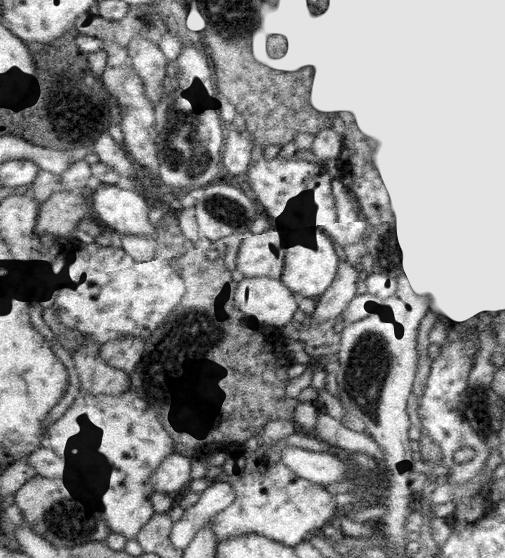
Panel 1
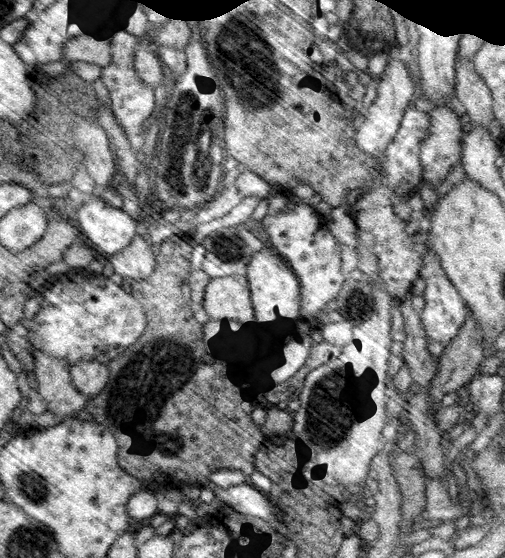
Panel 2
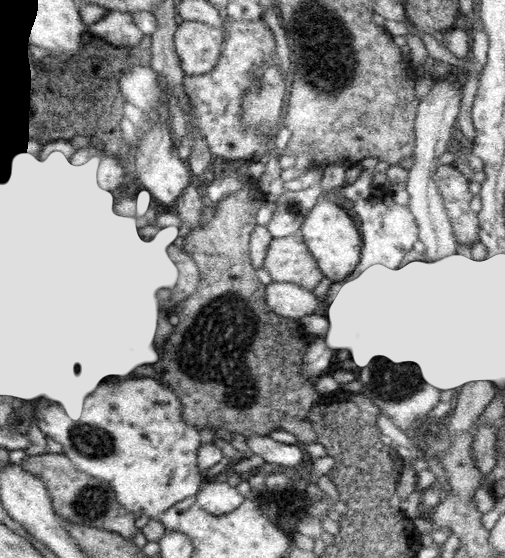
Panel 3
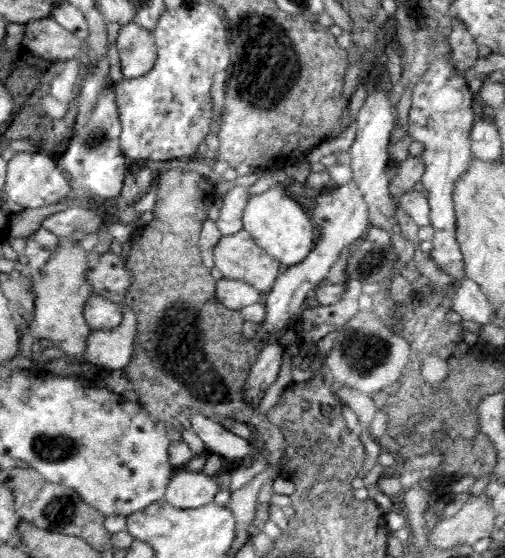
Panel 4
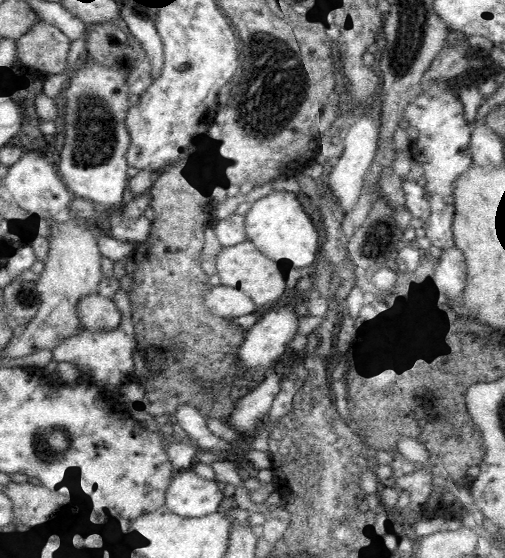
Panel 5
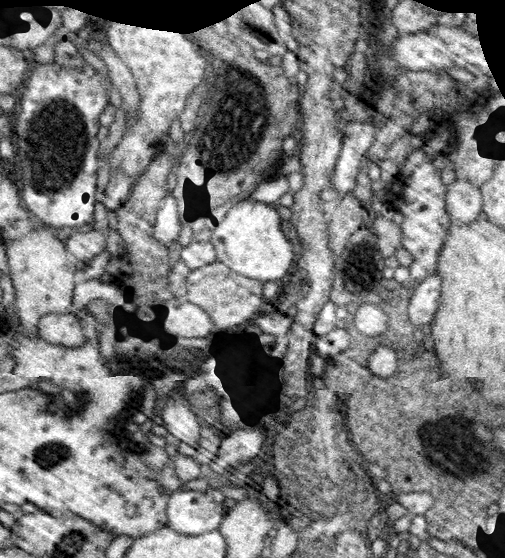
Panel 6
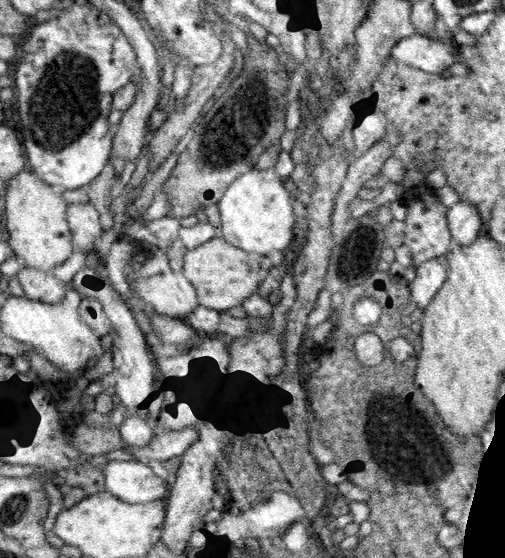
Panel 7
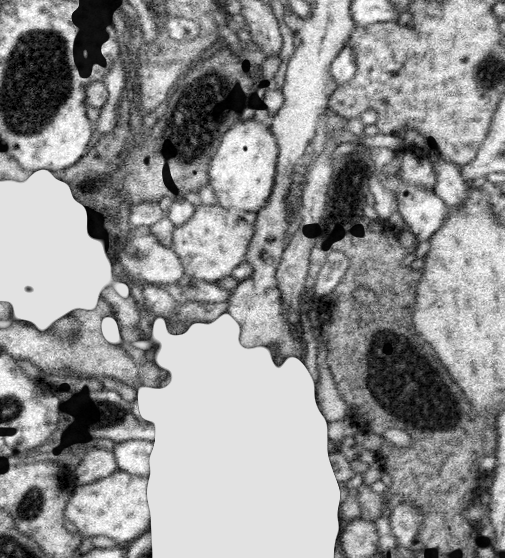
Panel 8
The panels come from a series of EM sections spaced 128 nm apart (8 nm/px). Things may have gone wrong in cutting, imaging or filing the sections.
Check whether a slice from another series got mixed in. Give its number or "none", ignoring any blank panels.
none

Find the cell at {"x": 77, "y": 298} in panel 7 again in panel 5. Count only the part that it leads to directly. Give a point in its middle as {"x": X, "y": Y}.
{"x": 73, "y": 438}

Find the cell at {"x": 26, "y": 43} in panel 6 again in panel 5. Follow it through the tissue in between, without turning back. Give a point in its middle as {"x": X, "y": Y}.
{"x": 97, "y": 6}

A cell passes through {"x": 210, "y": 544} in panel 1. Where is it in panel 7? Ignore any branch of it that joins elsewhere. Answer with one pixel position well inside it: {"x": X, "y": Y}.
{"x": 130, "y": 482}

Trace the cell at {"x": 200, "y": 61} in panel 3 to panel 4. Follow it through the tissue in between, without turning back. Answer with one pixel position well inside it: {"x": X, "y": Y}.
{"x": 136, "y": 50}

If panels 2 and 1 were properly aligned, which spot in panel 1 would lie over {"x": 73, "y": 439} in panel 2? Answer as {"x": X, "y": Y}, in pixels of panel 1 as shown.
{"x": 112, "y": 405}

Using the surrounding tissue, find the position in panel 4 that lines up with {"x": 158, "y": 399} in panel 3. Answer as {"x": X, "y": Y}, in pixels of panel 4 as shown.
{"x": 120, "y": 406}

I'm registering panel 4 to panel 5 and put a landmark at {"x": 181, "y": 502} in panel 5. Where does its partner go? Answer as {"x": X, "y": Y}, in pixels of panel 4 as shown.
{"x": 177, "y": 490}

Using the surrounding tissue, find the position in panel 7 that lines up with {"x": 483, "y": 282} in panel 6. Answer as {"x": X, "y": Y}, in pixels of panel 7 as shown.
{"x": 480, "y": 287}

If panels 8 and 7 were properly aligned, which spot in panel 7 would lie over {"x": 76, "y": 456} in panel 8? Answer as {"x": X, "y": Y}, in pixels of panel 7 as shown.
{"x": 61, "y": 469}

